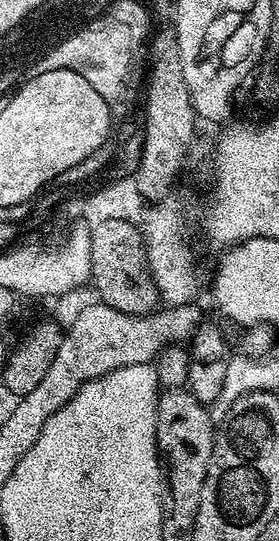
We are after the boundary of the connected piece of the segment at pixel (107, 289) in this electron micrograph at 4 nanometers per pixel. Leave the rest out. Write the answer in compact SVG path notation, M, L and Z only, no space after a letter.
M126 219L107 220L91 226L92 260L91 284L100 292L103 304L120 309L124 313L145 315L153 312L161 304L160 292L148 266L148 247L145 234L136 230L137 226Z

